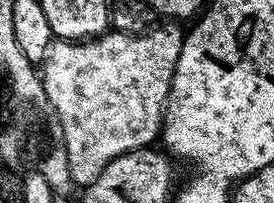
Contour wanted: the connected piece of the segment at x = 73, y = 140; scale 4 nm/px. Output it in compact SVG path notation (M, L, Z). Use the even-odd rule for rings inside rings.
M155 25L144 34L107 32L98 38L80 42L55 40L50 45L48 56L40 63L40 73L53 117L60 120L66 137L70 180L75 187L90 186L116 156L153 147L159 141L166 99L170 97L172 76L180 60L184 37L184 30L178 27L181 25L166 25L170 26Z

